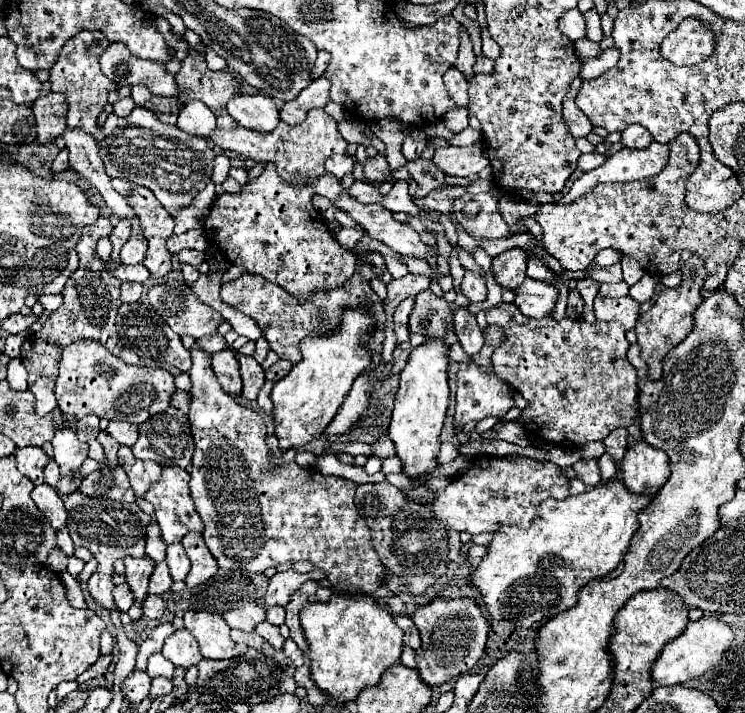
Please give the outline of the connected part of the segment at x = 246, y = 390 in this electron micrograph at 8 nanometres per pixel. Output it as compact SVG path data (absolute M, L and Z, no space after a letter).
M237 353L239 365L241 365L241 379L243 379L243 397L245 399L257 399L259 389L265 383L265 371L253 357L245 357Z

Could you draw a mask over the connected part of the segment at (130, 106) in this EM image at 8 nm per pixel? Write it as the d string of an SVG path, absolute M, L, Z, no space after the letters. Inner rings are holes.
M131 97L119 99L119 101L113 105L113 113L117 113L117 117L125 117L125 115L129 115L133 109L135 109L135 101L133 101Z

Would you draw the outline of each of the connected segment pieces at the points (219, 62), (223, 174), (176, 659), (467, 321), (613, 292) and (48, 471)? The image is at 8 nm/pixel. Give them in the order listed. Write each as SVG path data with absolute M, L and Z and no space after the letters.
M193 46L192 47L195 50L202 51L207 55L207 65L209 65L209 69L213 69L213 71L217 71L217 69L225 69L225 59L223 57L219 57L215 51L211 51L211 48L205 47L197 47Z
M217 155L217 157L215 157L211 177L215 185L221 185L221 183L227 179L230 167L231 163L229 157L225 157L225 155Z
M181 629L181 631L175 631L163 645L163 651L165 659L169 659L173 665L177 667L193 667L197 665L203 657L201 657L201 651L199 651L199 645L195 643L195 637L187 631L187 629Z
M467 307L455 309L453 329L467 355L475 355L483 347L483 331L479 329L475 317L469 313Z
M625 281L601 283L601 287L599 287L599 295L605 295L605 297L627 297L627 293L629 293L629 285Z
M51 461L47 467L45 467L45 483L49 483L51 487L55 487L57 489L57 485L59 485L59 477L61 473L59 473L59 467L57 467L57 463L55 461Z

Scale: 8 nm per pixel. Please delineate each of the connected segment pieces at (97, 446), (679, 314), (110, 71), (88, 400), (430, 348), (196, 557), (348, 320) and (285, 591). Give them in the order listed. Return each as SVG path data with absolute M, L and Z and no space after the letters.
M89 441L89 457L101 463L97 471L93 471L85 481L81 481L81 493L89 497L107 497L121 501L125 491L129 489L129 477L123 471L123 467L109 467L109 461L103 453L103 447L99 441Z
M683 251L681 261L683 262L681 270L683 272L683 282L681 285L661 291L659 297L655 299L653 307L637 319L637 327L635 327L637 343L641 347L641 359L647 363L647 373L649 373L651 381L657 381L661 377L663 357L673 347L677 347L685 339L685 335L689 335L689 331L693 329L693 313L703 301L701 287L703 287L707 276L704 262L693 251Z
M121 41L111 43L99 57L101 71L117 85L147 85L153 95L177 97L179 87L163 63L135 57Z
M79 339L65 347L59 361L59 377L55 387L59 409L65 415L73 415L77 419L97 415L137 425L145 423L151 415L165 411L171 405L173 391L175 383L171 373L163 369L129 365L93 339Z
M429 339L425 345L413 349L405 369L399 375L399 391L389 423L389 439L395 443L395 455L403 463L403 475L421 479L439 467L437 453L441 447L439 433L447 415L449 385L447 385L447 345L443 339Z
M189 533L185 535L185 539L181 541L181 545L187 551L187 557L191 559L191 571L185 579L187 587L195 587L201 585L205 581L209 581L215 573L217 573L217 561L213 559L213 555L209 553L209 549L205 547L205 541L201 537L201 533Z
M345 309L341 327L333 335L323 339L301 339L299 349L303 353L303 361L299 361L287 377L277 381L271 391L275 435L281 451L307 445L323 435L349 393L353 379L357 379L357 375L371 365L365 341L369 339L373 327L375 321L369 317L367 309Z
M287 569L287 571L281 571L281 573L275 573L271 579L269 579L269 587L267 587L267 593L265 593L265 605L267 607L273 607L273 605L285 605L289 603L289 597L293 591L297 591L305 581L309 579L315 579L315 581L321 581L325 579L325 571L321 569L313 569L311 573L297 573L293 569Z

